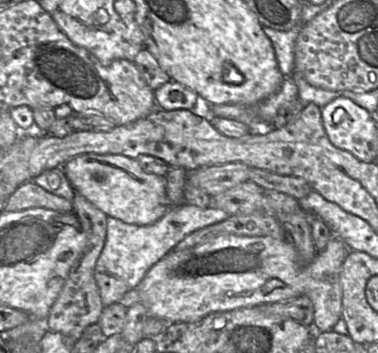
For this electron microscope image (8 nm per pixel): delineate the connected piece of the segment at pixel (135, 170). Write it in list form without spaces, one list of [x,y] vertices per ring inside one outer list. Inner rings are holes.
[[[84,154],[66,162],[62,169],[75,192],[83,195],[107,216],[125,223],[149,225],[158,221],[171,208],[167,196],[167,181],[163,176],[145,172],[138,160],[120,154]]]

